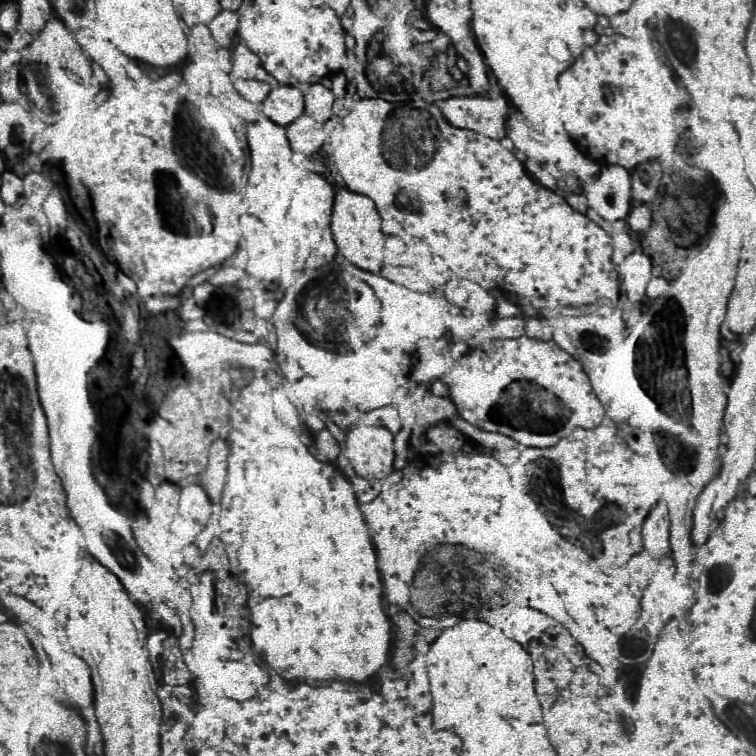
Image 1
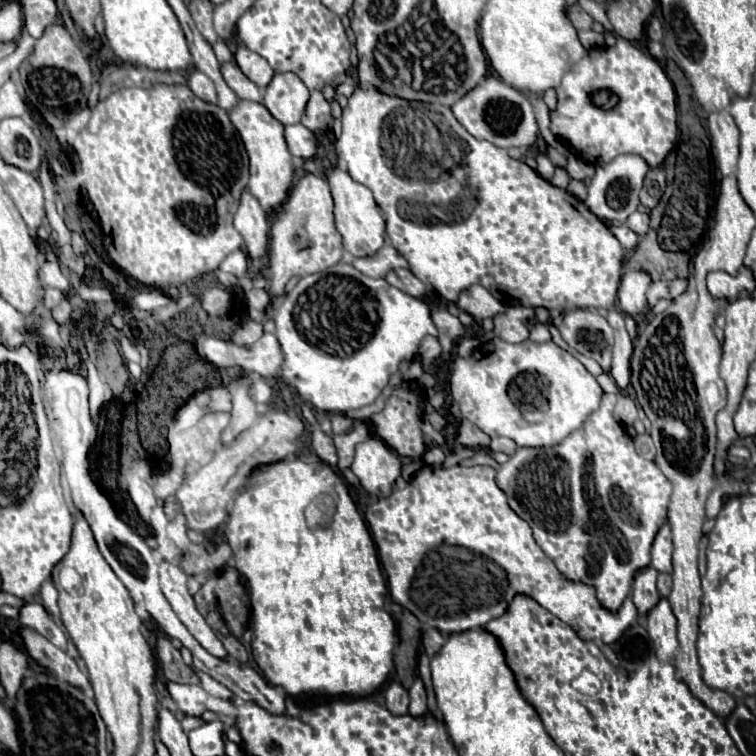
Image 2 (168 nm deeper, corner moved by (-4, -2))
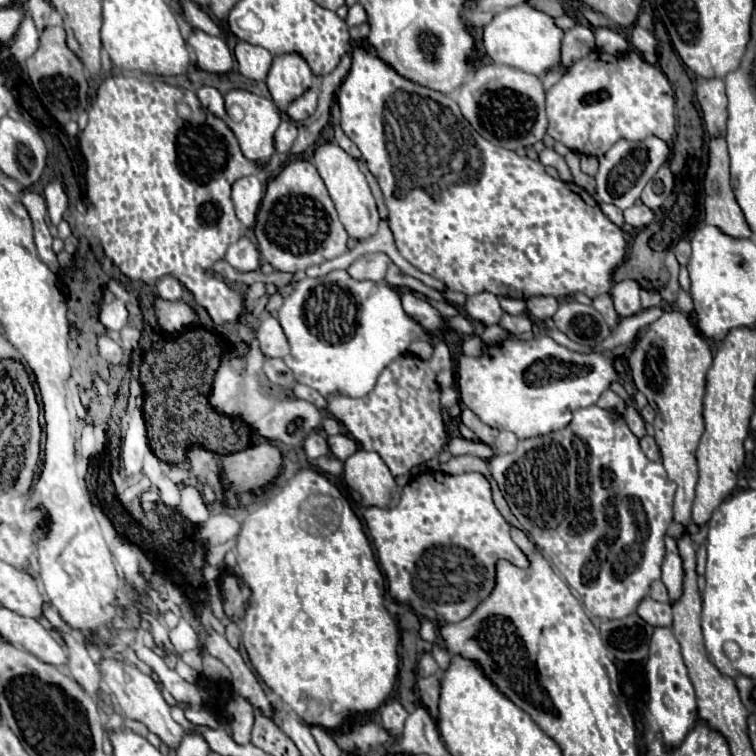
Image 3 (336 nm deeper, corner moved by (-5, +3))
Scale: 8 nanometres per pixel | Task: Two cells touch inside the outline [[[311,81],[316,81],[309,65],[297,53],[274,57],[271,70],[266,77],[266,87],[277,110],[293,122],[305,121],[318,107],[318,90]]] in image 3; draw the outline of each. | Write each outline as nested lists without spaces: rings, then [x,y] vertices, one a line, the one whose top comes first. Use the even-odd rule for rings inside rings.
[[[297,53],[274,57],[271,70],[266,77],[270,98],[280,113],[285,114],[288,106],[305,91],[314,87],[316,81],[309,65]]]
[[[315,87],[309,88],[301,97],[298,97],[288,106],[285,117],[293,122],[305,121],[311,117],[318,107],[318,90]]]

